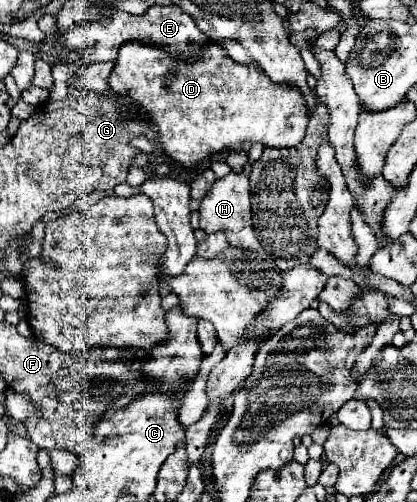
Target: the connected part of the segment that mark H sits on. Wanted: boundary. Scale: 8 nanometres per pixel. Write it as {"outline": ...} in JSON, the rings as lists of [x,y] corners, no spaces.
{"outline":[[[242,171],[242,173],[228,173],[224,179],[218,179],[208,195],[202,199],[200,203],[200,229],[206,233],[216,233],[216,231],[224,231],[230,245],[238,247],[238,249],[250,249],[254,253],[260,253],[262,261],[268,261],[270,267],[274,267],[274,259],[262,249],[256,233],[254,233],[254,225],[252,225],[252,203],[250,203],[250,177]]]}

